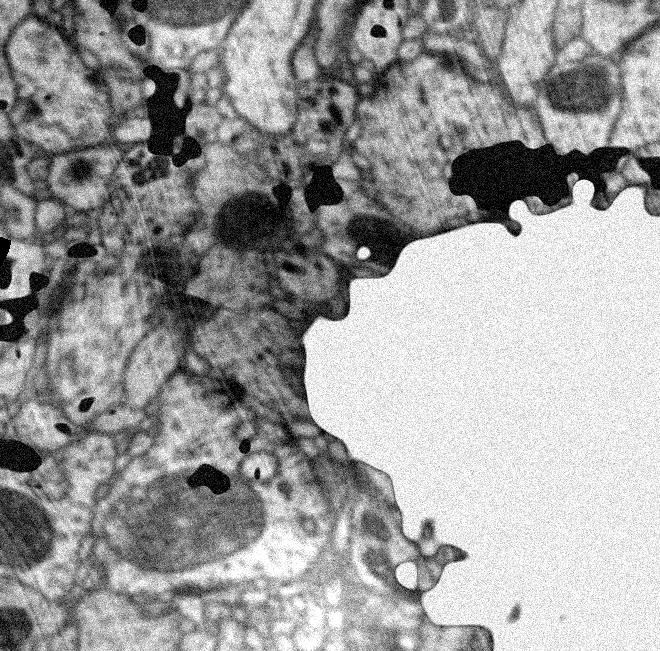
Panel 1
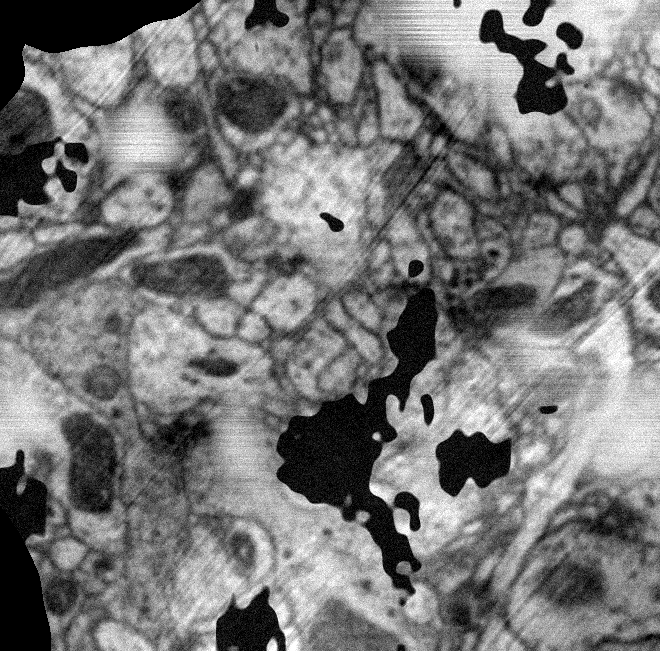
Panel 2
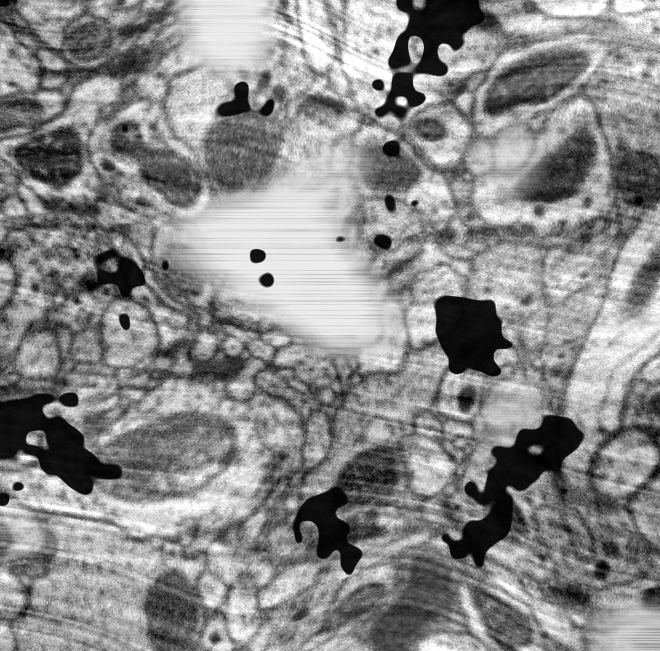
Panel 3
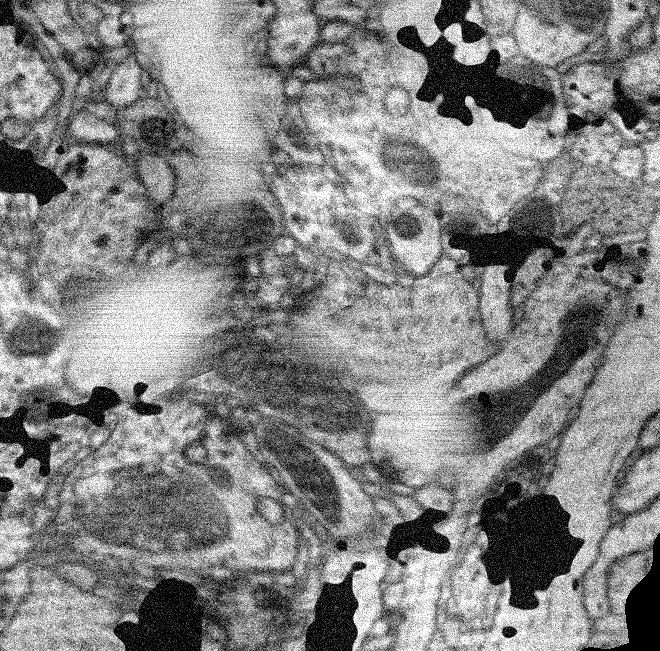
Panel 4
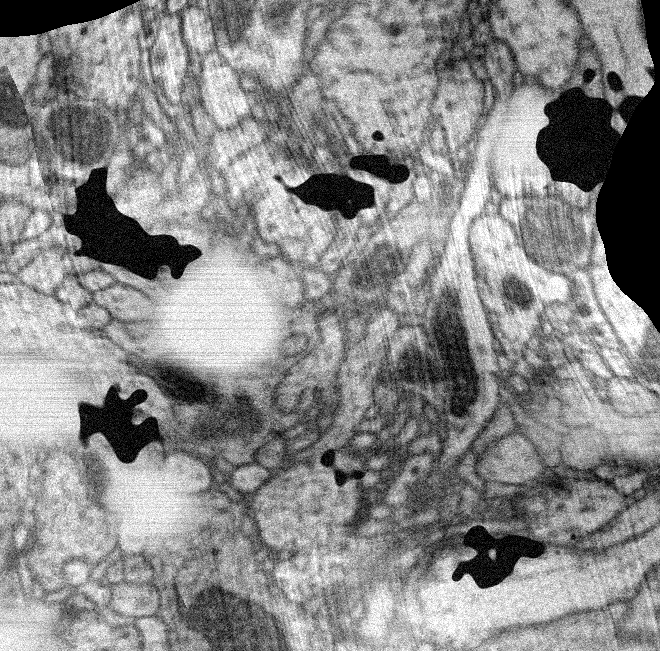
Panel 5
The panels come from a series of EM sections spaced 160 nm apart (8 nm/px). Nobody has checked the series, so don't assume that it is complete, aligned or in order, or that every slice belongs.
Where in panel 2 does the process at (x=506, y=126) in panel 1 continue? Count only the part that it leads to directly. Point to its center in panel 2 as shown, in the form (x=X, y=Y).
(x=318, y=201)

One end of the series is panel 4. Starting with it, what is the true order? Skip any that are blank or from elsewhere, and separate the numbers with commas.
4, 1, 3, 2, 5

